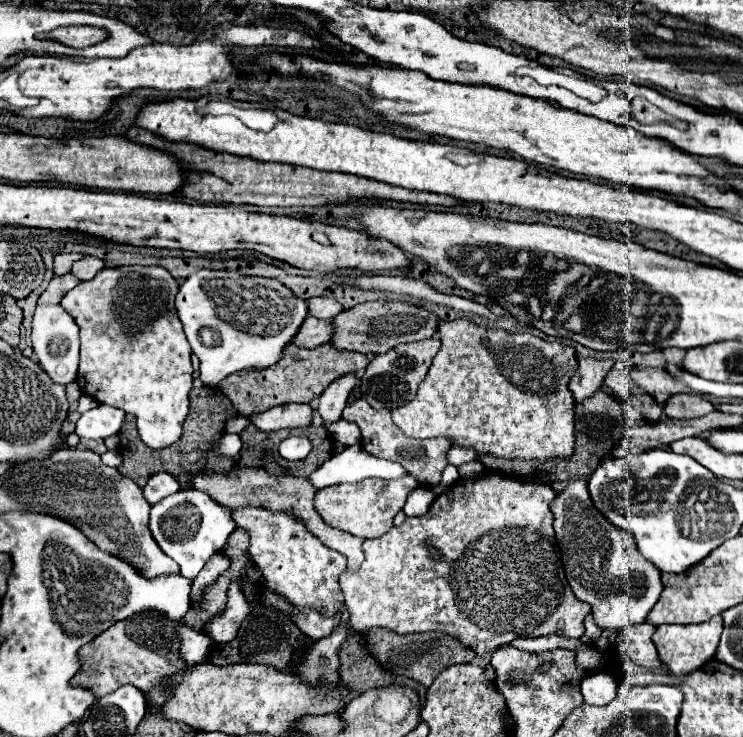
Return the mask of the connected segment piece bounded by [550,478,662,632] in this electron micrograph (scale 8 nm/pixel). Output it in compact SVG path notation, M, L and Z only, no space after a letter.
M570 482L552 500L556 542L562 550L566 580L578 600L592 606L592 616L602 630L620 632L630 622L644 622L662 592L660 570L648 562L636 546L632 532L614 528L604 514L592 506L588 482Z

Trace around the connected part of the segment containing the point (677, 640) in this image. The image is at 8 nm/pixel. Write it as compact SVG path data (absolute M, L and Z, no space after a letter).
M722 616L710 618L708 622L702 622L702 624L686 624L686 626L662 624L662 626L658 626L656 632L652 634L652 642L656 644L658 658L666 666L668 676L660 674L660 676L656 676L656 682L676 686L676 684L680 684L680 678L684 674L690 674L692 670L698 670L700 666L704 666L704 662L710 662L714 658L722 628L724 628Z

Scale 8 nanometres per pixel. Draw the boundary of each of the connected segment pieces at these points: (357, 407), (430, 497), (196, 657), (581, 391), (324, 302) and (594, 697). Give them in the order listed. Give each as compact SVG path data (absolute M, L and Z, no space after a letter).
M364 398L356 400L354 404L344 408L342 414L344 420L348 422L356 422L360 432L362 432L362 446L366 452L370 452L376 458L384 458L384 460L392 460L392 462L400 462L400 466L406 468L406 472L410 472L412 476L418 476L418 480L422 484L438 484L442 470L446 468L448 460L446 454L452 448L452 440L450 438L430 438L430 440L418 440L418 438L410 438L406 436L390 418L390 410L372 410L368 406L368 402L364 402Z
M418 488L408 496L402 512L406 516L424 516L424 512L428 512L432 502L434 502L434 492L428 488Z
M180 626L180 656L186 660L186 664L202 664L208 658L208 650L212 646L212 640L206 634L194 632L190 626Z
M580 358L578 368L570 378L570 392L574 394L576 402L586 400L592 396L604 382L606 374L610 372L614 360L596 360L596 358Z
M328 296L310 298L308 300L308 308L310 308L312 316L316 316L316 318L328 318L328 320L332 320L336 314L340 314L344 310L344 306L338 300L328 298Z
M596 672L588 678L584 678L582 682L582 696L586 704L594 704L594 706L604 706L608 702L612 702L612 698L616 696L616 680L610 674L604 672Z

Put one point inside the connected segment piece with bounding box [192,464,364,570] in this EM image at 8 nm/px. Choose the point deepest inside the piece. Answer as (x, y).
(241, 487)

